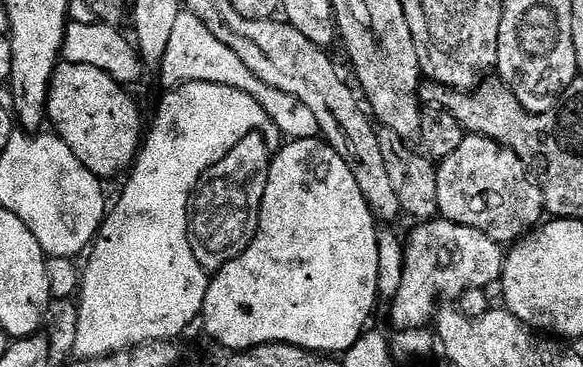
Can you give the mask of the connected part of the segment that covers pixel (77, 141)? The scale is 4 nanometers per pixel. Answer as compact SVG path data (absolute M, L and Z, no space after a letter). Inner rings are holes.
M69 62L57 65L48 86L47 117L51 129L72 150L77 160L100 180L112 178L135 163L142 149L140 110L111 74Z

